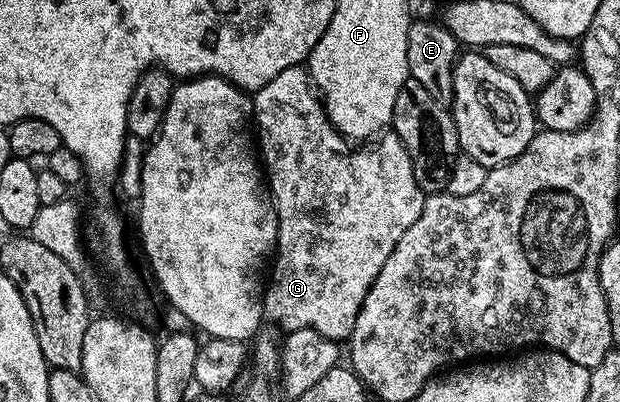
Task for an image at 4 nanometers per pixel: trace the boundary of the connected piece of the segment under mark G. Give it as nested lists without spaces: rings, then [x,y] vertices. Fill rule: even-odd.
[[[295,65],[282,71],[279,75],[274,75],[274,79],[270,79],[270,83],[266,83],[266,87],[255,90],[251,103],[254,125],[258,130],[258,157],[266,170],[266,188],[272,198],[272,206],[276,208],[276,218],[280,221],[274,260],[271,262],[270,276],[267,278],[264,290],[263,320],[281,325],[284,331],[313,329],[318,331],[318,335],[326,335],[331,341],[347,342],[354,331],[358,311],[362,307],[374,279],[378,279],[378,271],[382,271],[382,263],[386,263],[386,259],[390,259],[390,251],[394,251],[394,247],[398,247],[398,239],[402,239],[402,235],[408,230],[410,223],[414,223],[414,219],[418,219],[418,215],[422,215],[426,195],[414,179],[414,167],[410,167],[410,155],[406,155],[406,147],[400,142],[398,135],[391,131],[385,132],[383,136],[371,143],[357,144],[360,145],[357,149],[340,149],[342,138],[329,123],[328,114],[324,111],[323,100],[310,88],[307,68],[300,65]]]

